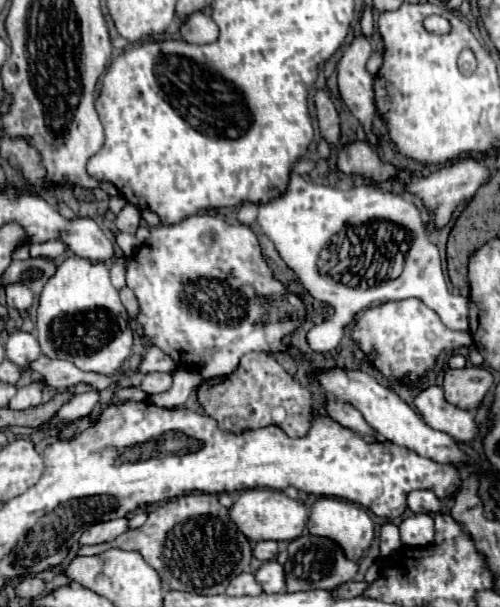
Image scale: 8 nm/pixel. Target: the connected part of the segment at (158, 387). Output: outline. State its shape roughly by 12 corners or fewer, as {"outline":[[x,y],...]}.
{"outline":[[170,373],[144,375],[140,389],[164,393],[172,385]]}

